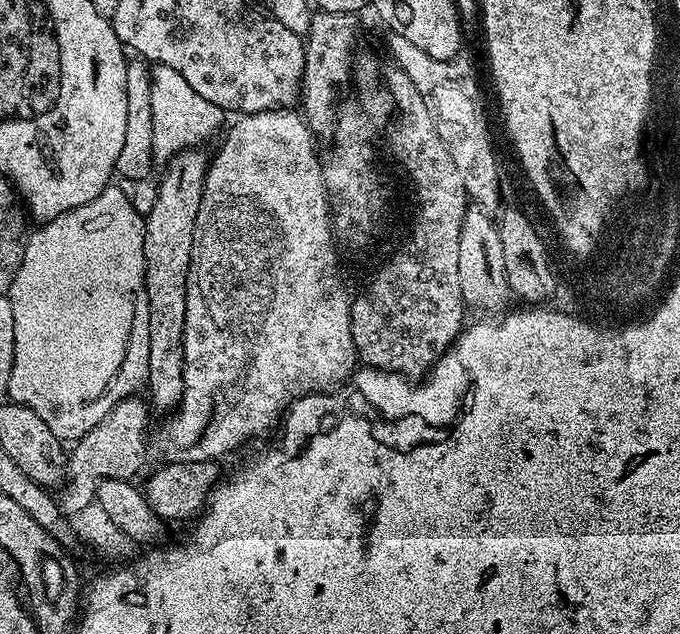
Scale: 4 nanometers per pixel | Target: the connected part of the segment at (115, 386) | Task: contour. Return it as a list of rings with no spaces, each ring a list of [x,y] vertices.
[[[109,186],[94,198],[94,202],[86,202],[86,206],[78,206],[65,216],[41,223],[36,233],[27,237],[24,246],[22,266],[18,266],[18,274],[7,290],[8,301],[14,310],[14,366],[10,370],[10,386],[8,396],[15,403],[24,404],[54,434],[61,442],[81,440],[106,414],[112,412],[112,407],[127,401],[128,396],[136,387],[143,385],[148,379],[148,363],[150,362],[150,306],[144,281],[144,216],[130,204],[118,186]]]

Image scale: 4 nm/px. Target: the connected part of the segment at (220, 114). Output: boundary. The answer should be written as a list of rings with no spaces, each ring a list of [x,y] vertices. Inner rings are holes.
[[[165,64],[155,65],[151,69],[151,96],[150,104],[152,108],[152,148],[154,160],[157,163],[166,164],[178,153],[186,148],[203,145],[203,141],[208,139],[226,119],[224,110],[213,103],[207,102],[202,95],[195,93],[191,89],[186,78],[182,77],[176,70]]]

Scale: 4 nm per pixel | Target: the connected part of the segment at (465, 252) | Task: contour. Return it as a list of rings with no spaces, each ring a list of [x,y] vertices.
[[[469,206],[462,218],[462,232],[458,238],[458,283],[462,285],[462,298],[469,309],[477,308],[480,314],[500,314],[509,307],[510,293],[506,274],[506,254],[502,246],[497,221],[492,220],[487,211],[479,206]]]

